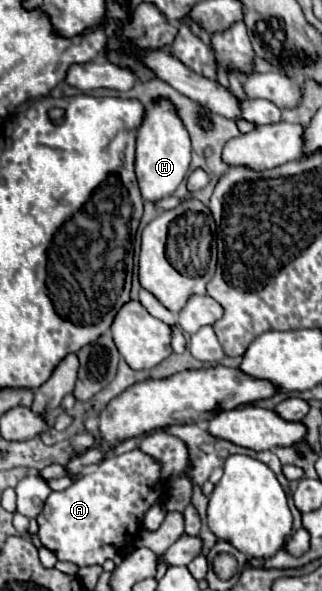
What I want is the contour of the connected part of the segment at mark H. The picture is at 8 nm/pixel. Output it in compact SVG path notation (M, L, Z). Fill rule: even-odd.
M161 99L149 107L141 127L137 129L137 153L135 153L135 175L143 201L159 201L175 193L179 183L185 179L191 163L191 141L183 123L175 115L169 101Z

